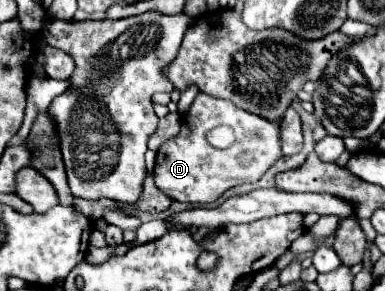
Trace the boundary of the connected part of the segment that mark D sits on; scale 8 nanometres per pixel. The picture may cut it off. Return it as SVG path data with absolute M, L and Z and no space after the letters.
M199 92L191 108L181 116L179 134L157 150L155 184L171 200L209 204L237 184L257 182L281 156L277 124L235 108L229 100Z

